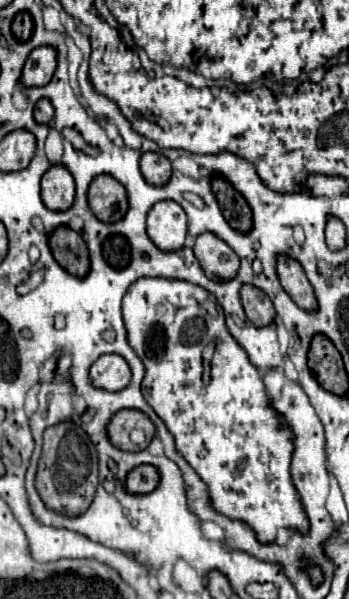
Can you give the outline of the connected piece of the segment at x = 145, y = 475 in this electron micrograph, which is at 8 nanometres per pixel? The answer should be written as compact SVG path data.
M142 464L126 476L126 492L130 492L130 494L148 494L156 488L158 480L160 480L158 470L154 466Z

